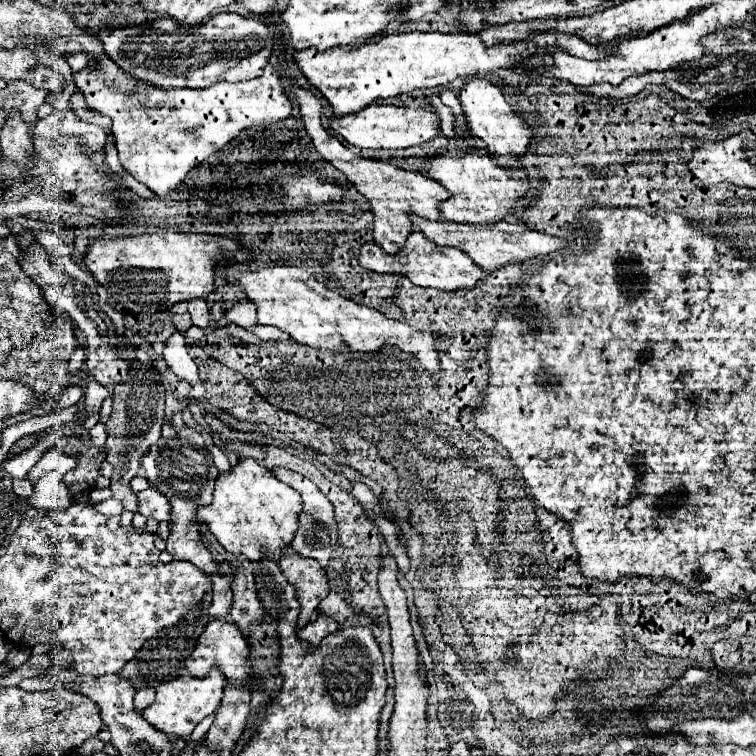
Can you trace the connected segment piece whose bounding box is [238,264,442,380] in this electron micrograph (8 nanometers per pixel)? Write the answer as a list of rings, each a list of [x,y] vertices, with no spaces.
[[[274,264],[274,266],[260,268],[256,272],[242,272],[242,274],[238,274],[238,282],[246,290],[248,300],[254,302],[256,308],[258,308],[258,324],[276,326],[282,332],[290,334],[298,344],[312,346],[312,348],[324,348],[324,350],[332,350],[332,352],[378,352],[384,346],[398,346],[402,352],[414,354],[414,358],[420,362],[420,366],[426,372],[430,372],[430,376],[434,380],[438,378],[440,360],[438,360],[438,352],[434,348],[436,338],[442,336],[438,332],[410,328],[408,324],[386,318],[378,310],[372,310],[372,308],[356,304],[348,298],[342,298],[338,292],[322,286],[314,276],[310,276],[308,272],[304,272],[302,268],[296,268],[296,266],[278,266],[278,264]]]

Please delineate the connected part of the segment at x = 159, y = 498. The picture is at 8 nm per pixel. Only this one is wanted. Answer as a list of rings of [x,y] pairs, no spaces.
[[[150,486],[138,492],[138,504],[140,504],[140,514],[152,516],[160,522],[170,522],[170,504],[156,488]]]

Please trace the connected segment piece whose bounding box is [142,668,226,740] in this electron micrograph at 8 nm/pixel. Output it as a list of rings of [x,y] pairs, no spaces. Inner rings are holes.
[[[212,670],[210,676],[198,680],[194,676],[180,676],[176,680],[170,680],[166,684],[162,684],[156,692],[156,700],[154,704],[150,704],[142,716],[160,732],[168,734],[172,740],[174,738],[182,738],[188,740],[192,730],[210,714],[214,714],[214,710],[220,706],[222,700],[222,692],[226,686],[226,678],[222,676],[220,670]]]

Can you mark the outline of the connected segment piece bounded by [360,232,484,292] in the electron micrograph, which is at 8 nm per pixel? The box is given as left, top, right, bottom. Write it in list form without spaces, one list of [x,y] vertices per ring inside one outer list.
[[[412,232],[406,240],[406,246],[396,256],[386,254],[382,248],[378,248],[378,244],[364,244],[360,250],[360,266],[378,274],[400,274],[412,280],[412,284],[416,286],[436,288],[442,292],[474,288],[484,278],[482,268],[478,268],[462,250],[450,246],[436,246],[434,242],[426,240],[422,232]]]

